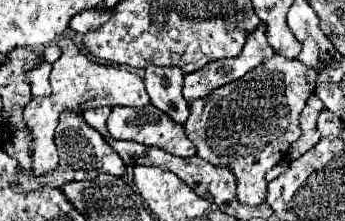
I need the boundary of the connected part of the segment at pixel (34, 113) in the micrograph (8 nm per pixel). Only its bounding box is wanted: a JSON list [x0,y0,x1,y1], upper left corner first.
[24,36,148,174]

